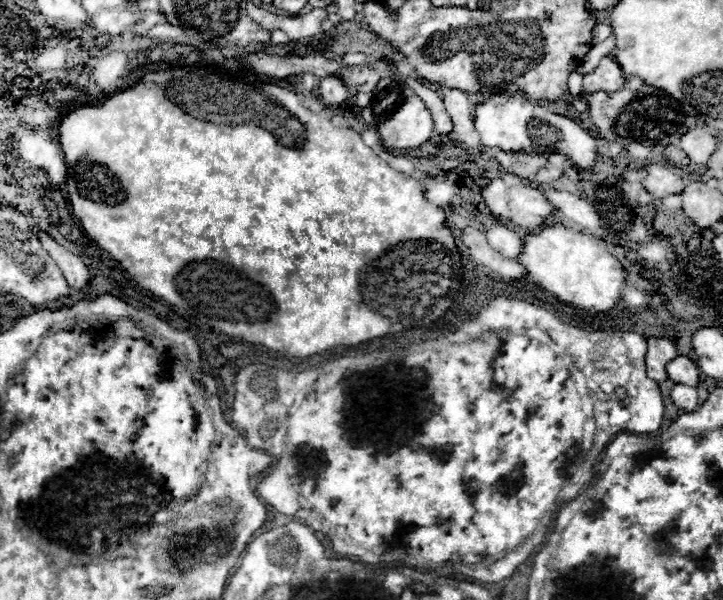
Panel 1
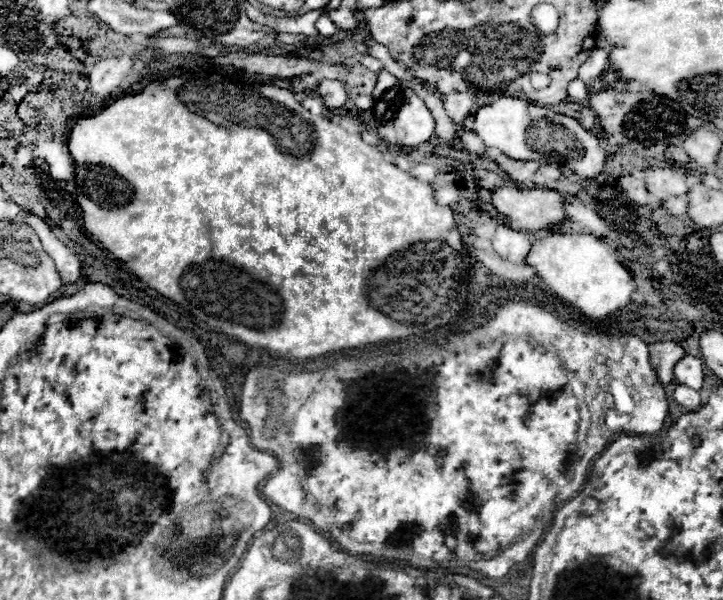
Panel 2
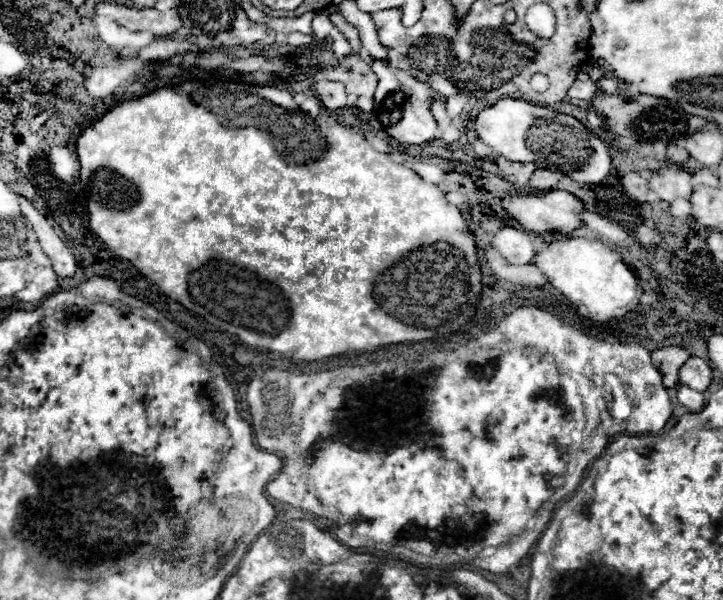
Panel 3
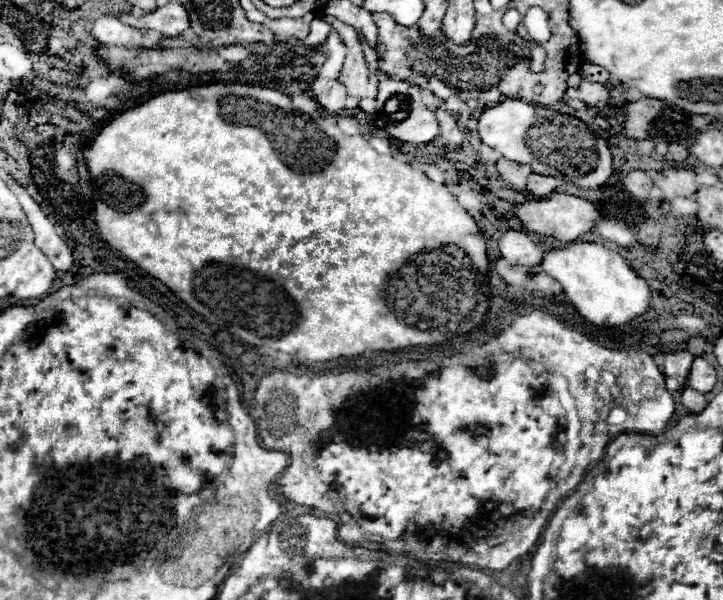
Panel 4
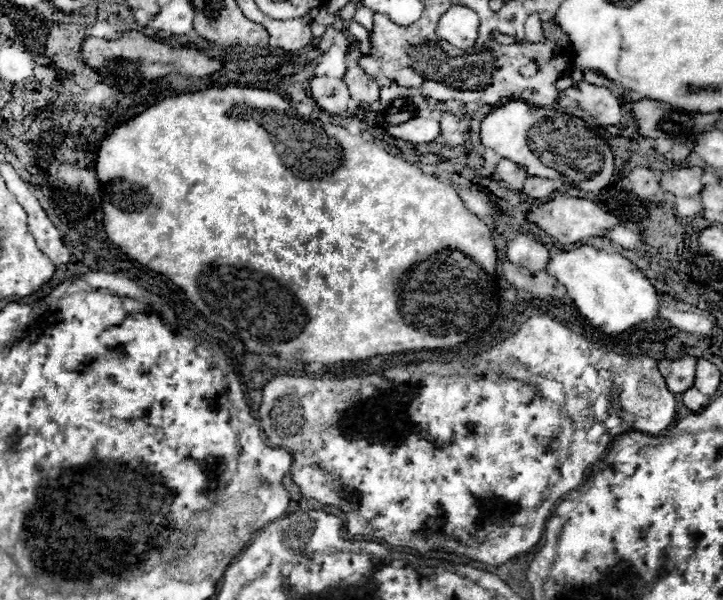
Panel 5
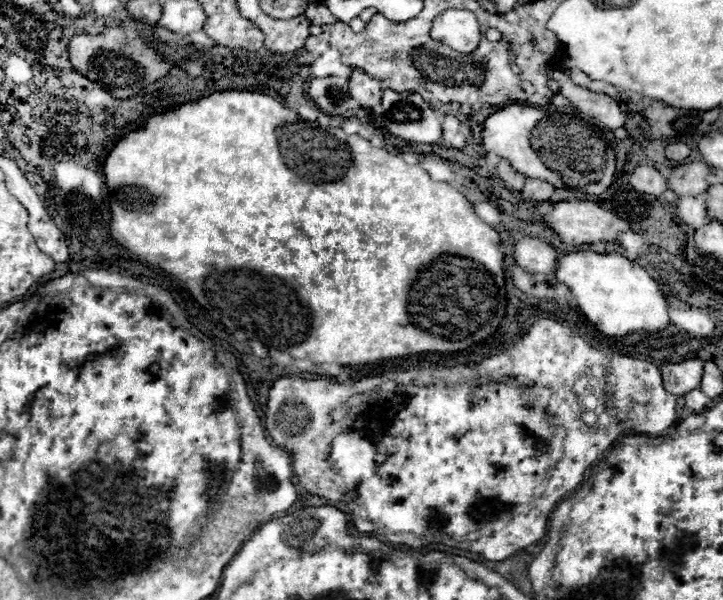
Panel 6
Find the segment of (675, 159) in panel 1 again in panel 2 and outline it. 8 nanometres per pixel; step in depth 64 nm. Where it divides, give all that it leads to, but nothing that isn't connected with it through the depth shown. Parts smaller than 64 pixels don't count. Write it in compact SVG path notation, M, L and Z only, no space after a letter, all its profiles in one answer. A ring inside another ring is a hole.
M668 146L666 158L672 160L672 162L676 162L676 164L688 164L688 162L690 162L688 154L686 154L682 148L678 148L678 146Z

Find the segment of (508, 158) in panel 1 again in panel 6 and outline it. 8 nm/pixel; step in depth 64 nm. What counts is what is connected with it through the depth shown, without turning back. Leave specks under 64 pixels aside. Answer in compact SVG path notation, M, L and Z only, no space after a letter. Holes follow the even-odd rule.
M500 160L500 164L498 164L498 168L496 168L496 172L498 172L498 176L512 188L512 190L522 190L522 186L524 186L524 180L526 180L526 176L522 174L522 172L518 172L518 170L514 170L506 160Z

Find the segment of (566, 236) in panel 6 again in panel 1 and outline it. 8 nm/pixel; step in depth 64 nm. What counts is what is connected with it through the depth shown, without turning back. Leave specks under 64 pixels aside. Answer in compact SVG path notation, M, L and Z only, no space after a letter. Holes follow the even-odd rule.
M492 180L484 192L484 202L496 216L504 216L524 228L540 228L556 208L548 198L530 186L508 186L504 180Z

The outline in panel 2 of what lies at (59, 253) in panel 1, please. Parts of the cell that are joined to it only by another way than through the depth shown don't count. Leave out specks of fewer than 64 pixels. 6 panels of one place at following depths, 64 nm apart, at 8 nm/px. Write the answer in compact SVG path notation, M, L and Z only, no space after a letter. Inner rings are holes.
M28 212L28 222L36 230L46 254L50 254L50 258L54 258L54 264L56 264L56 270L58 270L60 278L64 282L76 282L78 276L80 276L78 258L52 234L52 230L46 226L46 222L40 216Z

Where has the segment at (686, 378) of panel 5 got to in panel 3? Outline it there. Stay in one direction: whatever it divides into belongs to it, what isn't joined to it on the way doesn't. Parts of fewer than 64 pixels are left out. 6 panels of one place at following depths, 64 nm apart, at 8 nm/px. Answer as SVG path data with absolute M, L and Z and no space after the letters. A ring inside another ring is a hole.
M666 346L666 348L652 352L652 364L660 370L660 374L664 378L662 382L666 388L678 386L678 372L680 372L682 364L686 364L688 358L690 358L690 354L678 346Z

